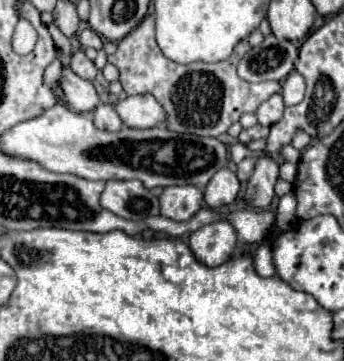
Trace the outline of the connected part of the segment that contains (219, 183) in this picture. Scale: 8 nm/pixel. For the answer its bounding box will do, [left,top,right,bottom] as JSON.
[204,166,240,208]

